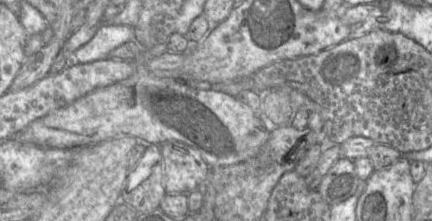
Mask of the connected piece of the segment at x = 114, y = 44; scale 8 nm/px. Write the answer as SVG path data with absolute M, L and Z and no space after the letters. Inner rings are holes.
M102 24L101 27L97 30L94 37L86 43L84 46L79 48L74 53L65 53L67 67L73 65L85 64L94 61L104 60L108 58L109 53L120 45L132 41L135 39L135 30L134 27L127 25L107 25Z

